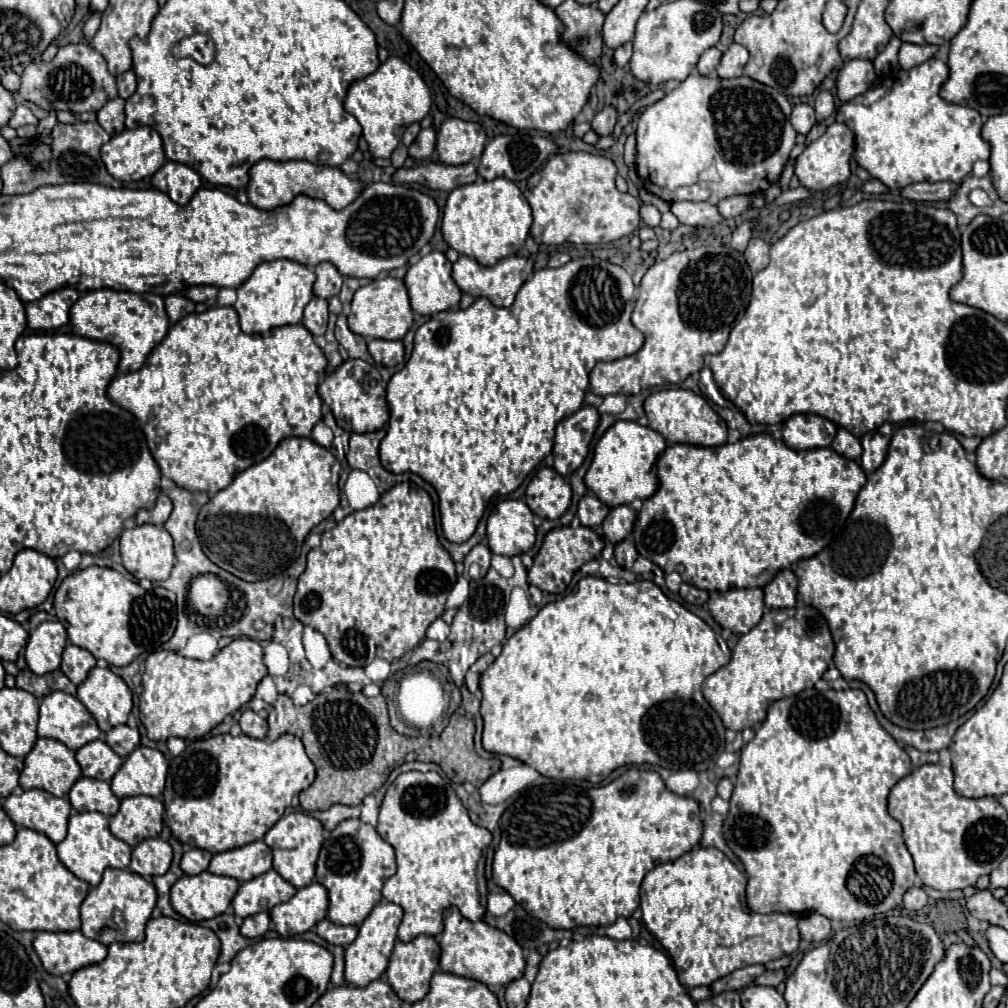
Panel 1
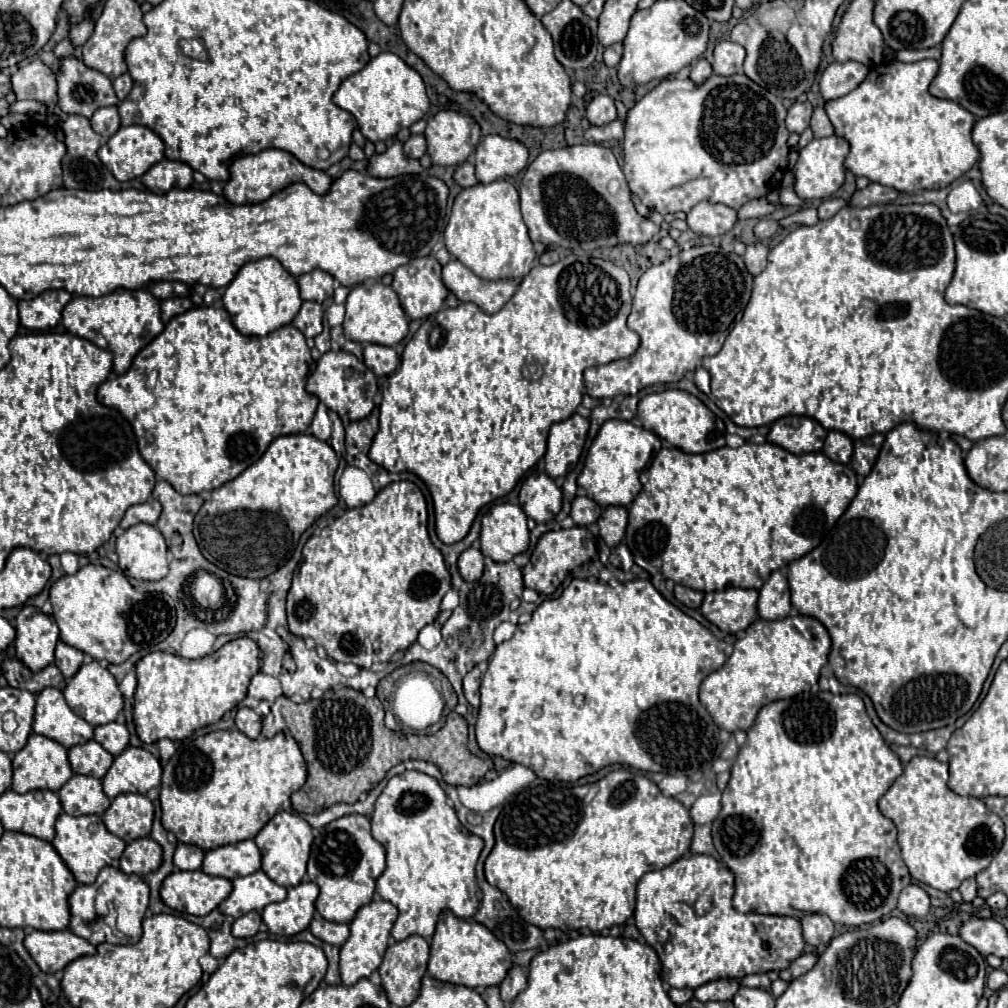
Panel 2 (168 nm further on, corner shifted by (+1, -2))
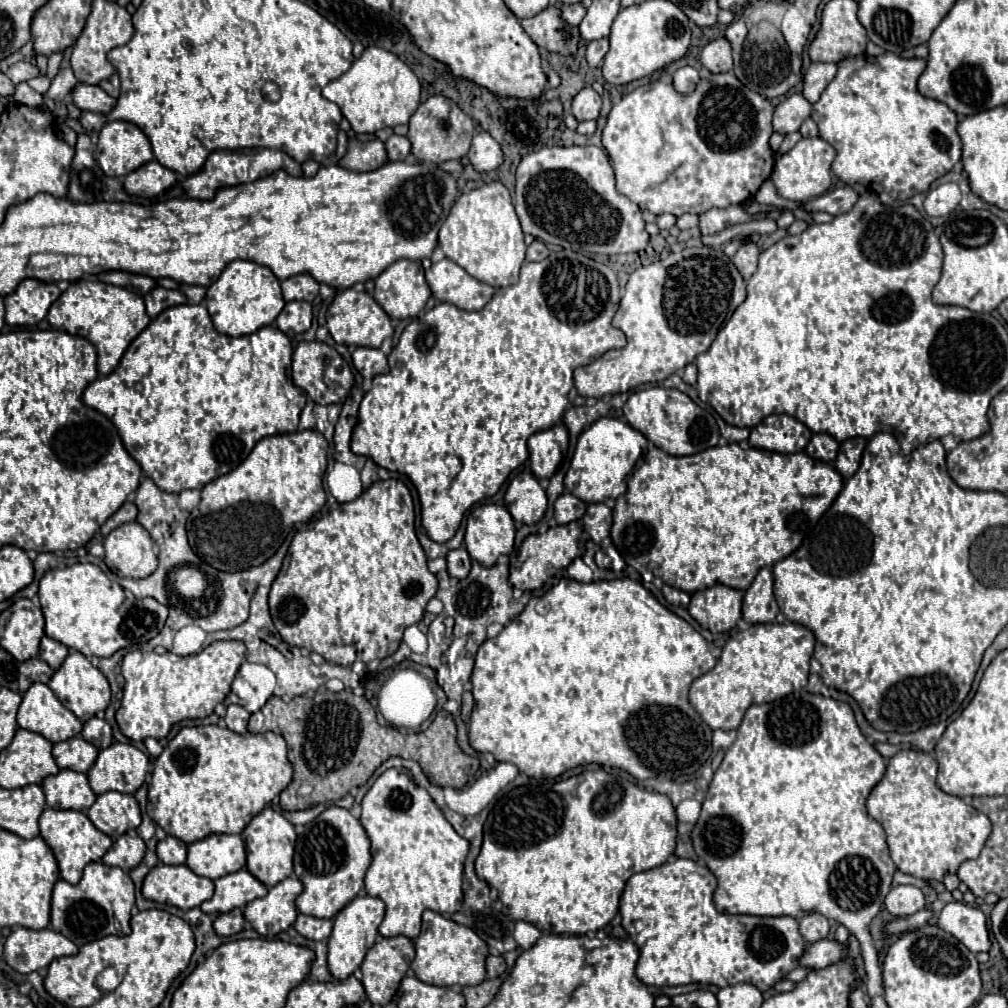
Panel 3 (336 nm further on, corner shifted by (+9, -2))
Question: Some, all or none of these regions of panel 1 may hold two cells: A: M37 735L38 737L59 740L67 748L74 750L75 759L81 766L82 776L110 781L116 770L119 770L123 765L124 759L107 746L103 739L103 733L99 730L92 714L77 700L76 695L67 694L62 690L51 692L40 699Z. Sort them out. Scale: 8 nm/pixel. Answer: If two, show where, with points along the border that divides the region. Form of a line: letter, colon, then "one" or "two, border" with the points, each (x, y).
A: two, border (102, 738), (93, 739), (75, 751)

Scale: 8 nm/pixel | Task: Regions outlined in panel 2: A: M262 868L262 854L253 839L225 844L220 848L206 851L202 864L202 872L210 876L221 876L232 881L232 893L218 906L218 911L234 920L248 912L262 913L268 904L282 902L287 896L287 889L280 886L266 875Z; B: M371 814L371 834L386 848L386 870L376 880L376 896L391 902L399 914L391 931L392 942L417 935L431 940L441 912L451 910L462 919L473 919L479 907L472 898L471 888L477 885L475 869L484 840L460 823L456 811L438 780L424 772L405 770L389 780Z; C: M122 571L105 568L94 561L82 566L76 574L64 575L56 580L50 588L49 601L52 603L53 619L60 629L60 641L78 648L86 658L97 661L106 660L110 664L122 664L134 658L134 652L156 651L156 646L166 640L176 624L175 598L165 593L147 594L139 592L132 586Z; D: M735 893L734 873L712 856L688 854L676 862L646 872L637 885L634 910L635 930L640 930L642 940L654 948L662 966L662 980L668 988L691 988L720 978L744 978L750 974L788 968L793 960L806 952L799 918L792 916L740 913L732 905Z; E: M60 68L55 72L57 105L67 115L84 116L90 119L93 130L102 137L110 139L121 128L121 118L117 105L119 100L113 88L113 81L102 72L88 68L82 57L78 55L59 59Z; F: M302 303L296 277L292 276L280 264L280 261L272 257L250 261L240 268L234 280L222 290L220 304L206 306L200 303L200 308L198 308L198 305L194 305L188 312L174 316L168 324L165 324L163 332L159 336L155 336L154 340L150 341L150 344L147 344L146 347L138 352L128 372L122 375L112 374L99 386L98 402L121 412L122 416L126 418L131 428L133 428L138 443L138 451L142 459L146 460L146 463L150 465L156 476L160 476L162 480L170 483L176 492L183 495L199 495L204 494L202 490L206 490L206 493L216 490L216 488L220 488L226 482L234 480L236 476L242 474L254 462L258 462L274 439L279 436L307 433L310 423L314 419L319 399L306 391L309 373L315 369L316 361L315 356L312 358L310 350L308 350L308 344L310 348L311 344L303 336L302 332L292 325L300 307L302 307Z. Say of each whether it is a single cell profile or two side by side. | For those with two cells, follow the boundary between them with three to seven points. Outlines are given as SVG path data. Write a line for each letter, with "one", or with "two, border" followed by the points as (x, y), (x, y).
A: two, border (260, 870), (236, 877), (232, 881)
B: one
C: one
D: one
E: two, border (116, 105), (102, 106), (90, 118)
F: two, border (220, 304), (226, 310), (233, 325), (244, 335), (263, 336), (281, 325), (291, 325)

